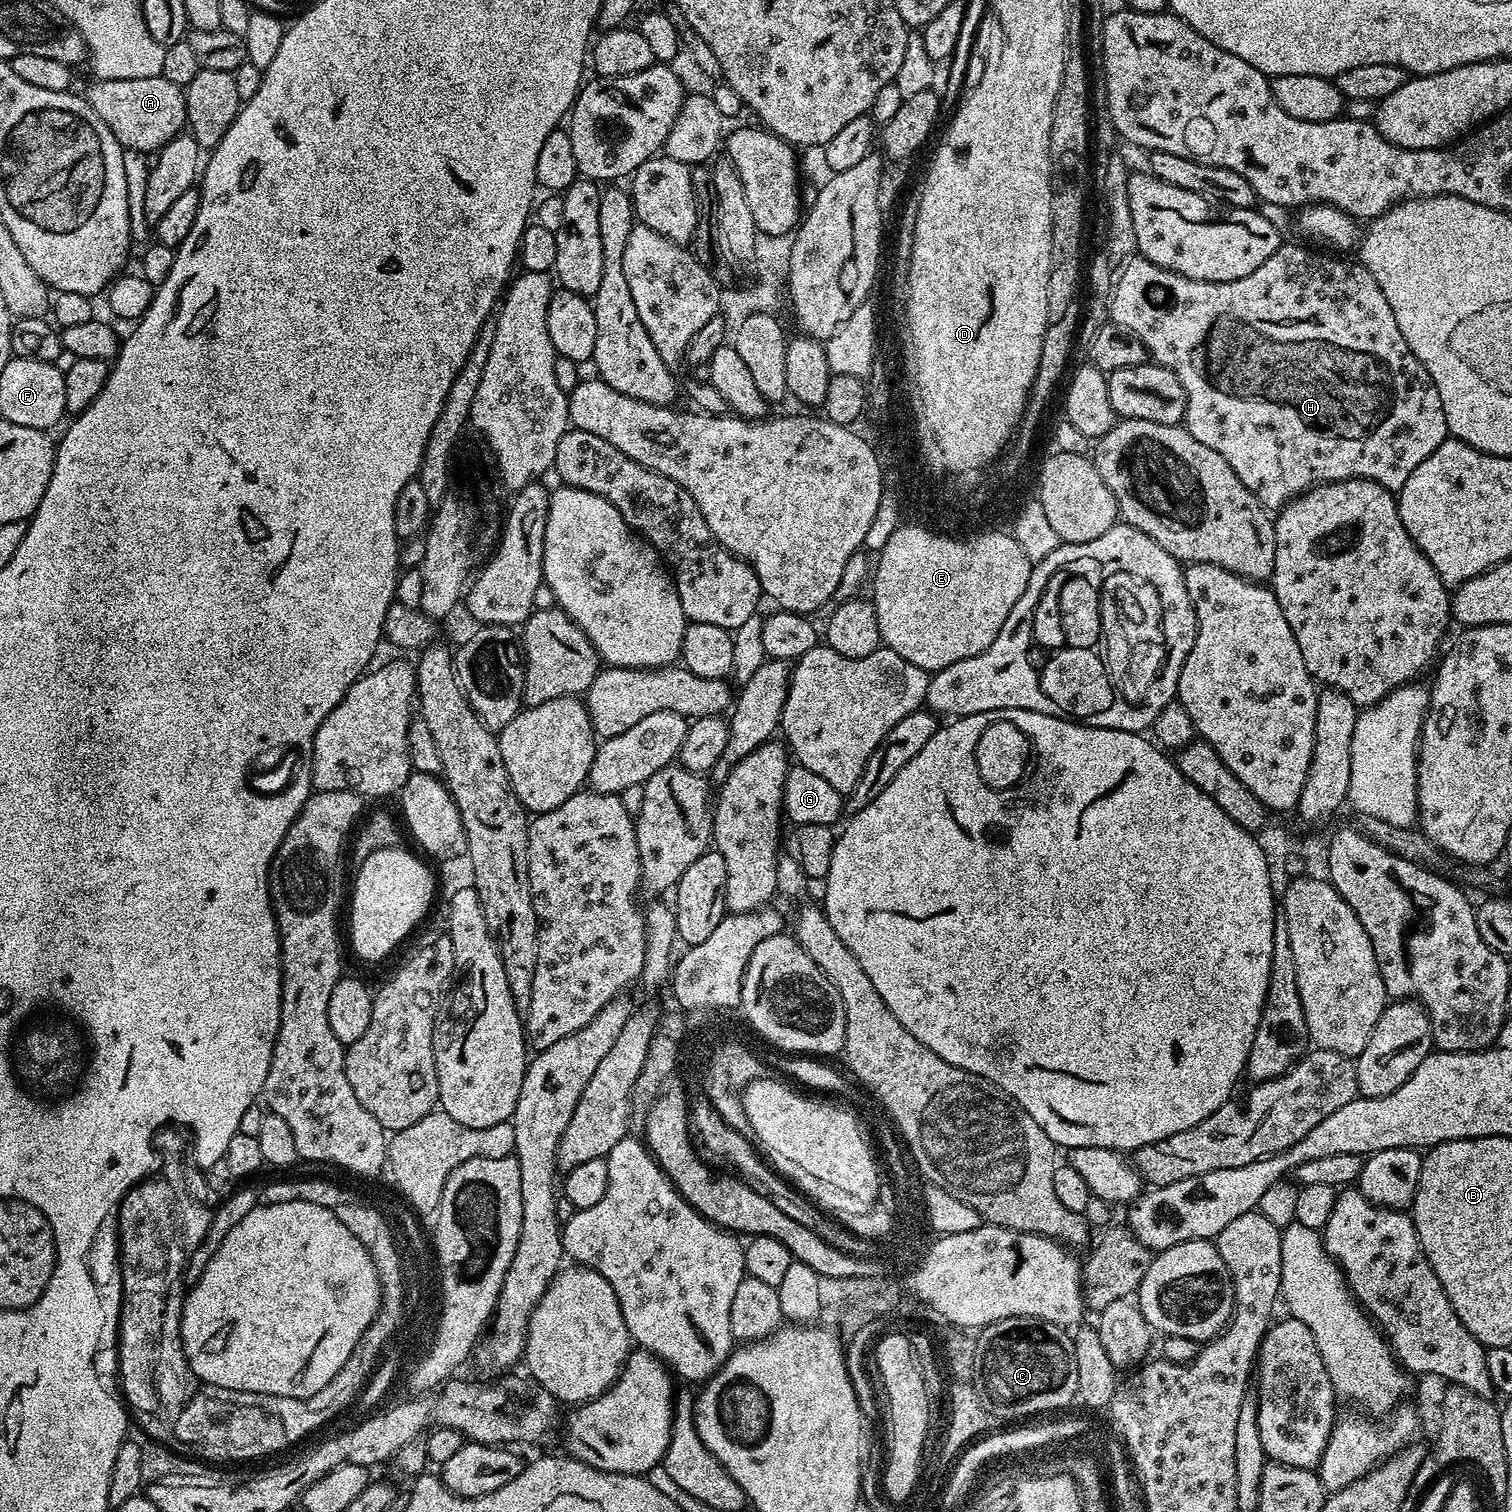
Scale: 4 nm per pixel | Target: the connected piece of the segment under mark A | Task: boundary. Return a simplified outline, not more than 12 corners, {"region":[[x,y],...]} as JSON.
{"region":[[165,76],[93,79],[88,104],[121,148],[159,153],[188,123]]}

